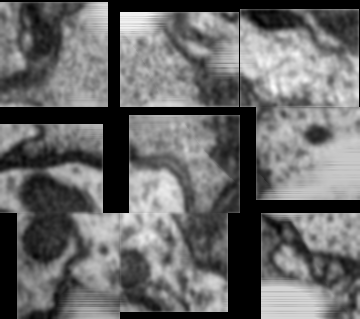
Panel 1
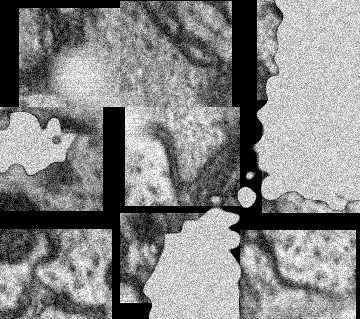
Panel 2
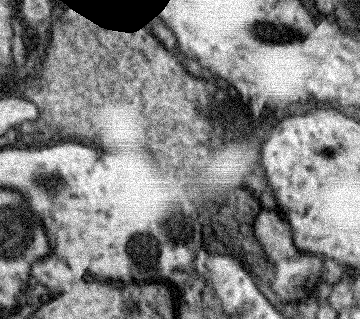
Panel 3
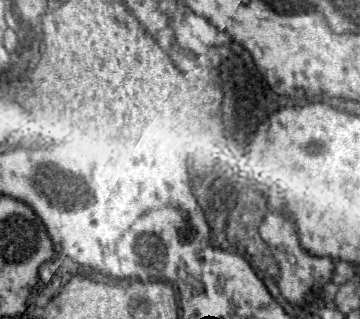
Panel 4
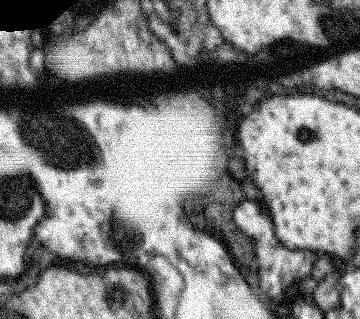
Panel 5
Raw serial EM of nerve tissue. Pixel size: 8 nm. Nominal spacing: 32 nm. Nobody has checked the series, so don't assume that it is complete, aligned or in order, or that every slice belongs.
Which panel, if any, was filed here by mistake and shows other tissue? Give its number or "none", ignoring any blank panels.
none

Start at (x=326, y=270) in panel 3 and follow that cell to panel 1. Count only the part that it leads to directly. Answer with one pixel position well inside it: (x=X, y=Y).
(x=336, y=269)

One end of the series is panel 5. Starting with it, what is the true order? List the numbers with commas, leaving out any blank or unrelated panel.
5, 1, 4, 2, 3

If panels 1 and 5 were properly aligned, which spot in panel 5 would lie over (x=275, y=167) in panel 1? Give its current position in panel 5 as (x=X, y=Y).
(x=265, y=166)

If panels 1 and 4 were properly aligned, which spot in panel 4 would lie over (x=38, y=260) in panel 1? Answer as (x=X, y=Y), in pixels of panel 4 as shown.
(x=8, y=264)

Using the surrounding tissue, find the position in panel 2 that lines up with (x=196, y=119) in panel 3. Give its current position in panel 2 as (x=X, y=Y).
(x=199, y=105)

